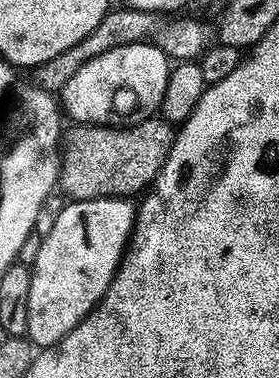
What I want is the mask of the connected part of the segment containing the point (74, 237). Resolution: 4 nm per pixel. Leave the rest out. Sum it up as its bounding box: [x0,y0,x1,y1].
[26,196,136,349]

